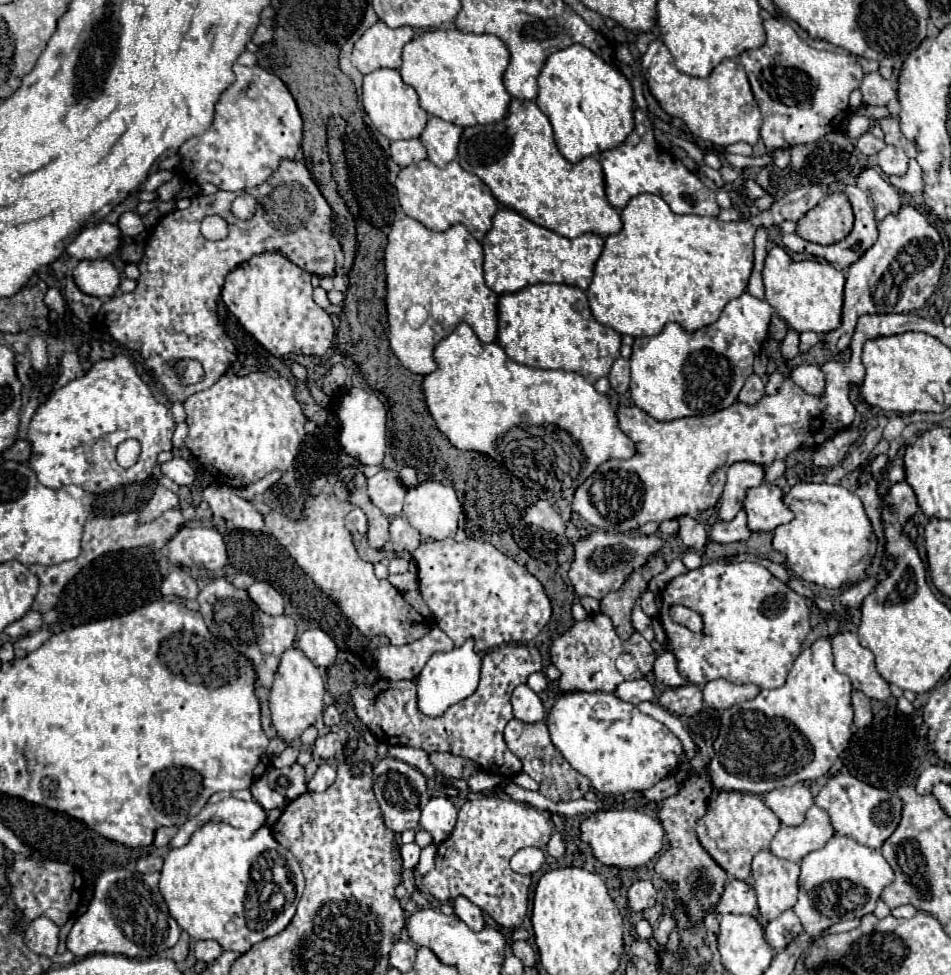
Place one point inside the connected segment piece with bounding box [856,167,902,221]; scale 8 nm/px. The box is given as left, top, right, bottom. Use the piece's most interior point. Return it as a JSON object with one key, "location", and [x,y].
{"location":[884,197]}

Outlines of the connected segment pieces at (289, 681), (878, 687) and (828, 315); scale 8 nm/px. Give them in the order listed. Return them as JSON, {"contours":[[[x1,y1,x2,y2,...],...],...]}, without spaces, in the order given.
{"contours":[[[288,649,282,655,282,663,274,675,274,685,270,689,272,725,286,743,300,739,300,735,322,717,325,693,324,679,320,671,306,659,306,655,302,655,300,649]],[[842,631,834,635,832,649,836,669,850,677,854,689,878,701,886,701,890,697,888,683,876,671,874,653,860,645,858,635,854,631]],[[772,249,766,255,762,279,766,287,766,301,778,311,778,315,798,333,814,331,828,333,840,325,842,319,842,295,844,273,832,265,818,261,792,261,786,249]]]}

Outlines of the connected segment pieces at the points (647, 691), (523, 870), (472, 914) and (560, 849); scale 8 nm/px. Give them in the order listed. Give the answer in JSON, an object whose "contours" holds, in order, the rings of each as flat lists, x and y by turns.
{"contours":[[[634,679,634,681,622,681,614,695,618,695,618,699,622,701,628,701,628,703,642,703,642,701,654,701,656,695,654,695,654,687,646,681,646,679]],[[524,847,510,859,512,871,516,871,520,875,536,873,542,867,542,863,544,863,544,853,538,847]],[[458,897,458,899,456,899,454,911,456,911,456,915,458,915,472,931,480,931,480,929,484,927,484,915,482,915,482,911,480,911,474,903,470,903,466,897]],[[558,813,551,814,551,821,556,825,556,835,552,835,548,843,548,853,552,857,560,857,564,853,564,823,558,817]]]}

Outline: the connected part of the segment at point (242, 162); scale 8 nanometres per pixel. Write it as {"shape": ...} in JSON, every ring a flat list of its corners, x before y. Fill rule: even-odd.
{"shape":[[234,63,234,75,236,81,222,91,216,103,210,129,178,149,178,171,184,179,198,185,214,183,224,191,244,191,264,183,282,159,294,159,302,141,302,117,296,101,276,75,258,65,244,67,238,63],[210,163,218,163,220,171,210,173]]}

